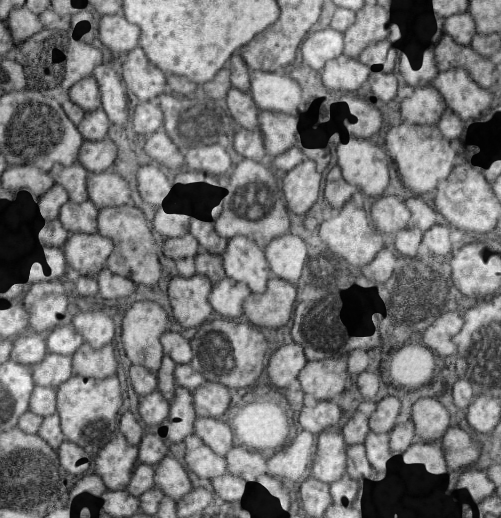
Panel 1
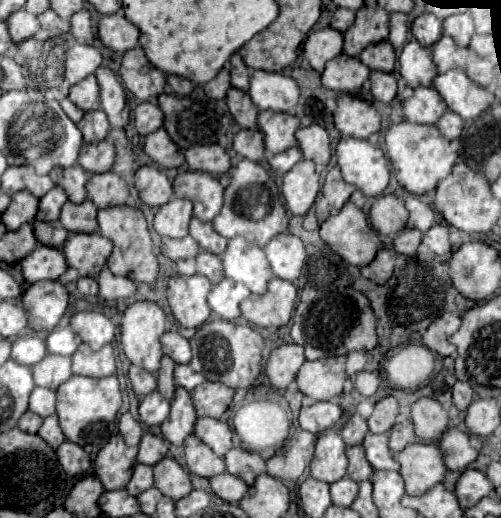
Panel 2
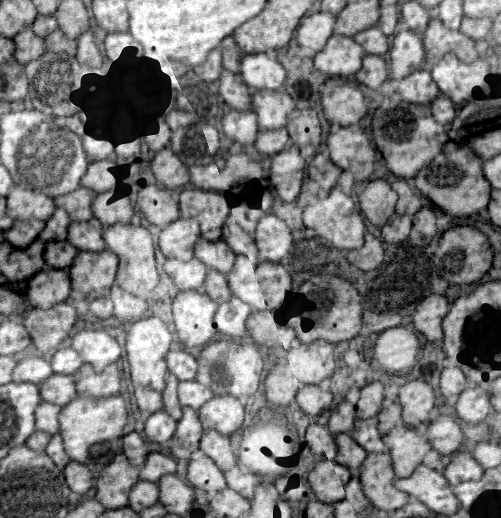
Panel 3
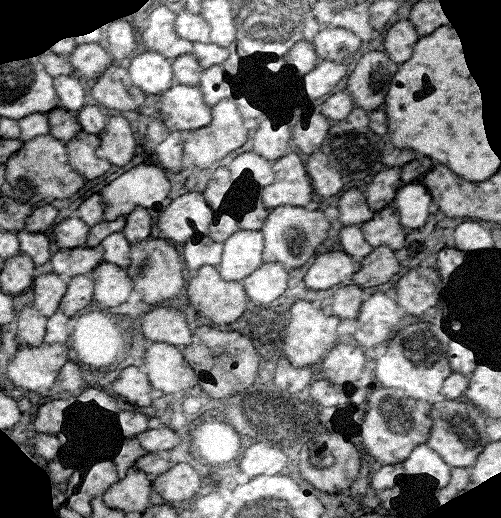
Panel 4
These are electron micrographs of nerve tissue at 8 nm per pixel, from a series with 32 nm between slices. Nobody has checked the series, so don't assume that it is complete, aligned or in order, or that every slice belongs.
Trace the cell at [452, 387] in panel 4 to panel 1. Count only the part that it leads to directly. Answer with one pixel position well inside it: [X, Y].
[451, 127]

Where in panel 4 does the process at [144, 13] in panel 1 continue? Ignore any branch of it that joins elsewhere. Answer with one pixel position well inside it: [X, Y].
[445, 104]

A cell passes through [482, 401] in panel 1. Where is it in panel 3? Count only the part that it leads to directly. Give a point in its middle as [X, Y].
[473, 406]

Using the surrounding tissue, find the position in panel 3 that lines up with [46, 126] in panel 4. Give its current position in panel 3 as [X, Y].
[52, 406]

